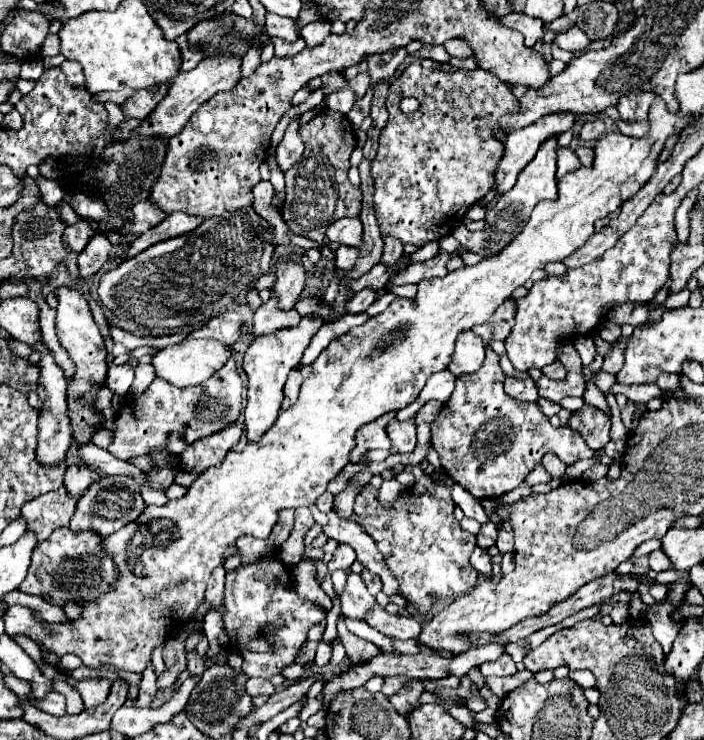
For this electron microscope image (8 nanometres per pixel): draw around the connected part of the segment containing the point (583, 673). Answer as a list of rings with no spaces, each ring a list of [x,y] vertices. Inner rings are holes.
[[[589,670],[572,671],[568,677],[584,689],[594,687],[596,684],[596,678]]]

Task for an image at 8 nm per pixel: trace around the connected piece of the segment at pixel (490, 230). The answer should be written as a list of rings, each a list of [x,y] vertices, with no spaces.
[[[558,135],[548,137],[540,145],[536,157],[518,175],[516,185],[508,193],[502,193],[496,199],[496,205],[486,213],[486,229],[484,231],[474,231],[472,233],[464,225],[458,225],[452,231],[452,235],[460,241],[460,245],[468,247],[474,253],[480,253],[482,257],[490,257],[490,255],[498,253],[504,245],[508,245],[524,229],[532,209],[542,199],[556,199],[556,193],[558,193],[558,181],[556,181],[556,161],[558,161],[558,157],[556,157],[556,147],[558,147]]]

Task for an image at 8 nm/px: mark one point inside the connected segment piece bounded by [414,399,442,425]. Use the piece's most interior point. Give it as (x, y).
(429, 412)

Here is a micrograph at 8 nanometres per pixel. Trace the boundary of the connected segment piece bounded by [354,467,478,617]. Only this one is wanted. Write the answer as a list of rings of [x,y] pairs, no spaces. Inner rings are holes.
[[[420,467],[416,485],[402,493],[392,511],[386,511],[378,501],[378,489],[366,485],[356,497],[354,513],[358,525],[374,539],[378,551],[386,557],[392,575],[398,579],[400,595],[406,599],[410,617],[424,617],[432,605],[442,599],[456,599],[478,583],[478,571],[470,567],[470,553],[476,547],[476,537],[464,531],[454,517],[454,501],[450,489],[436,485]]]

